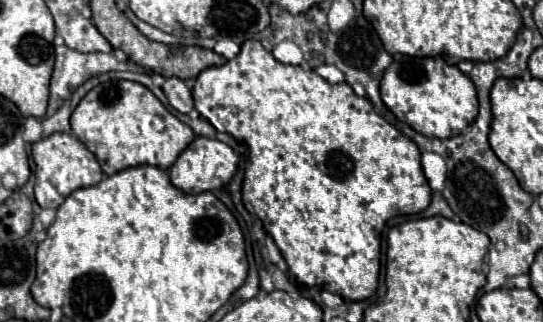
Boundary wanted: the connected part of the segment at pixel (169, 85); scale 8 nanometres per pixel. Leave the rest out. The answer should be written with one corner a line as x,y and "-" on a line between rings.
169,77
163,85
163,93
167,95
169,103
181,111
181,113
189,113
193,109
193,99
191,99
191,91
187,89
185,81
177,79
177,77

